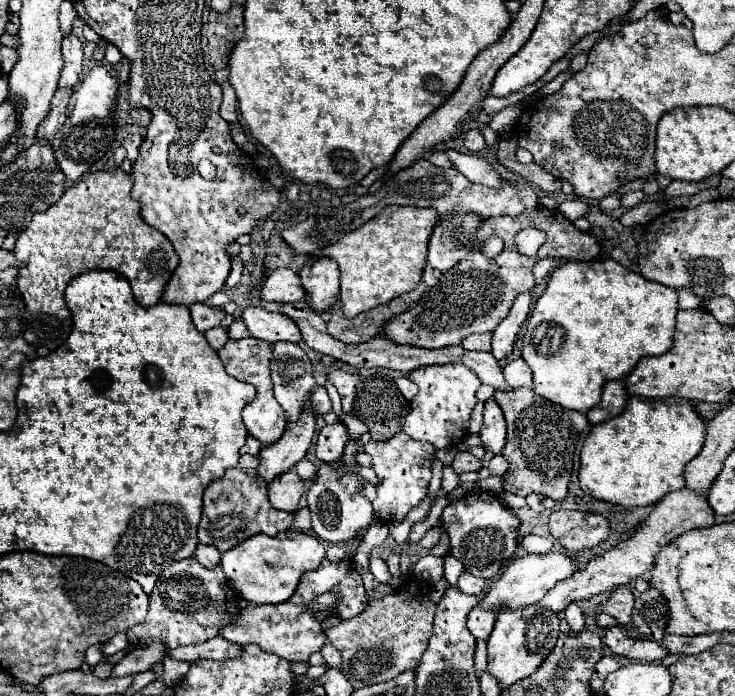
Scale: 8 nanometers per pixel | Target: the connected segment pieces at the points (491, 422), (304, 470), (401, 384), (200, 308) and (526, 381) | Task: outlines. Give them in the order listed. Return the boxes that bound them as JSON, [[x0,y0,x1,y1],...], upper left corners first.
[[480,398,506,454],[296,460,318,480],[396,376,418,400],[190,304,226,332],[504,358,532,388]]

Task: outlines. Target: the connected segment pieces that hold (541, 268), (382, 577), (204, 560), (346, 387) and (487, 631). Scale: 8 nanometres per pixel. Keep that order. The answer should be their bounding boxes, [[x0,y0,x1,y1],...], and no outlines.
[[534,258,556,282],[370,558,390,584],[194,544,220,568],[328,370,360,412],[468,608,496,640]]

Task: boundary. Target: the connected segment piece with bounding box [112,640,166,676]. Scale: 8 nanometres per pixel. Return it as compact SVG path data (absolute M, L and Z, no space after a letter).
M154 640L154 644L138 646L128 652L112 670L112 676L134 676L138 672L150 670L156 662L162 662L166 652L166 644Z

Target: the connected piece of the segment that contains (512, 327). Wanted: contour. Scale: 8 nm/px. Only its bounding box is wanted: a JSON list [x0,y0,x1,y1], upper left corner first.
[492,292,532,360]

